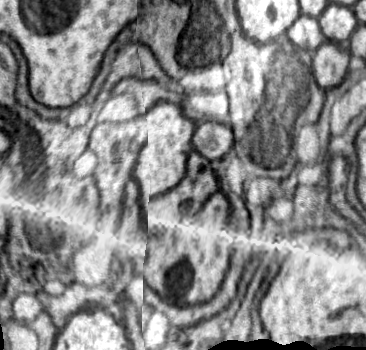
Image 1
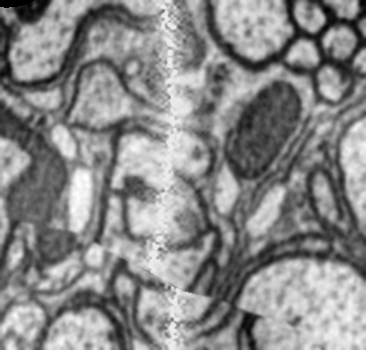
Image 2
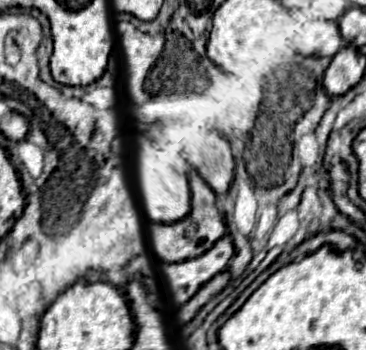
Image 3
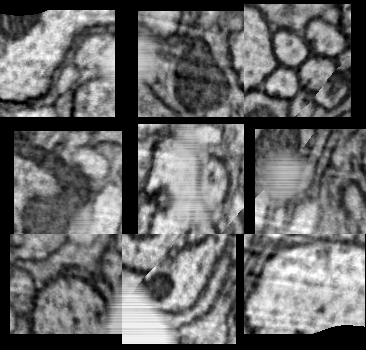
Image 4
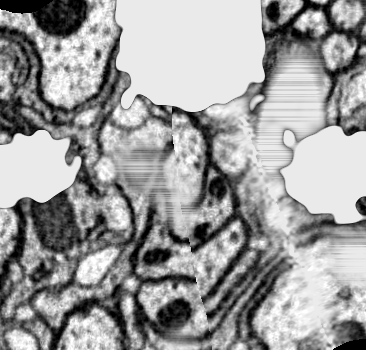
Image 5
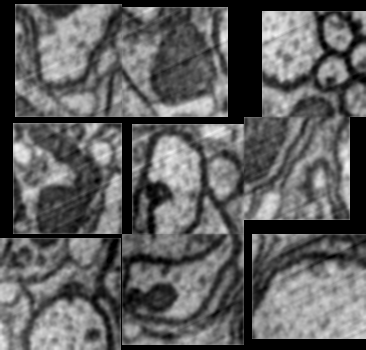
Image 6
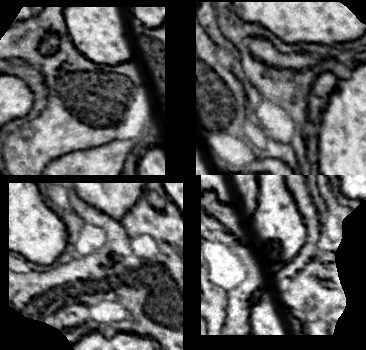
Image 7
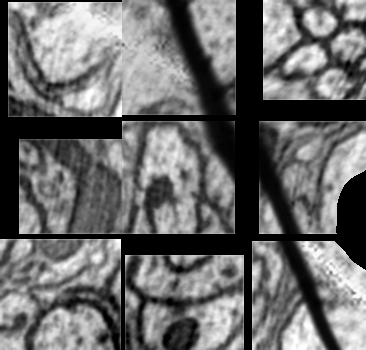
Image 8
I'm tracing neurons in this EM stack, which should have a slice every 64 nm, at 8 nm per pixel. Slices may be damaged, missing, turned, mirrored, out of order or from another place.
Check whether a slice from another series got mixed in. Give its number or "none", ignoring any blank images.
none

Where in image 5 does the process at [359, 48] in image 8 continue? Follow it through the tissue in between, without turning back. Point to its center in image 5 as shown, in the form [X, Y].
[346, 12]

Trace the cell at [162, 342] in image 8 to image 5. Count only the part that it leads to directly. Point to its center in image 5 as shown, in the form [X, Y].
[185, 308]

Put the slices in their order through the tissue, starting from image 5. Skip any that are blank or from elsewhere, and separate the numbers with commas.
5, 1, 3, 7, 6, 4, 2, 8

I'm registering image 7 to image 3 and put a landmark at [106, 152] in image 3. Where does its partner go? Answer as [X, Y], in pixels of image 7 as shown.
[145, 259]

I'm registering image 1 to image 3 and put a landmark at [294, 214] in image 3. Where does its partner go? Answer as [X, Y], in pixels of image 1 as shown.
[286, 199]

